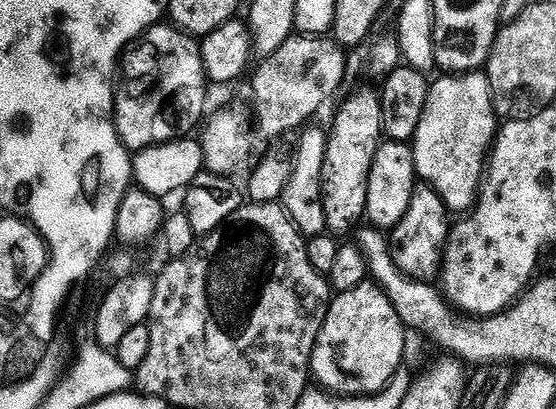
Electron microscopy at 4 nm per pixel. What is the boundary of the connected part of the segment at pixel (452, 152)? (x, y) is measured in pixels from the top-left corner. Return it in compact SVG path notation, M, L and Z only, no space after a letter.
M472 71L462 75L443 75L440 78L440 81L430 82L427 102L415 132L411 154L415 160L418 180L434 189L448 210L467 211L474 206L478 198L479 186L485 176L485 158L497 136L497 118L491 96L491 82L488 74L483 71Z

